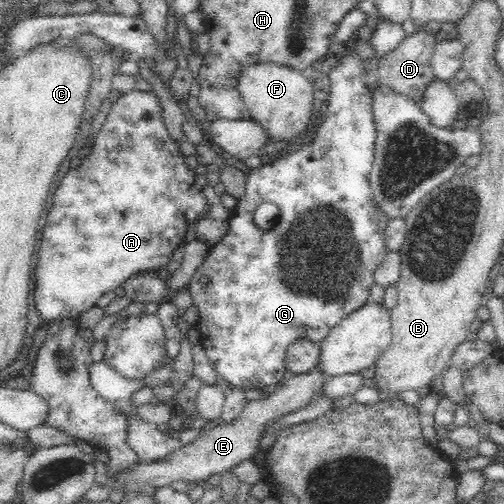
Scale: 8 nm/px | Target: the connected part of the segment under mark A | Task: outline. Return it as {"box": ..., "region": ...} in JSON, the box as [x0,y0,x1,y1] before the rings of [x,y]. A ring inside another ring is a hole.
{"box":[34,89,207,324],"region":[[[137,89],[122,94],[116,102],[112,103],[111,110],[104,121],[102,130],[98,133],[94,140],[94,147],[91,148],[91,154],[86,159],[82,159],[82,164],[76,170],[70,170],[66,178],[60,183],[60,188],[56,190],[50,199],[52,204],[47,215],[47,225],[44,228],[44,236],[40,244],[40,259],[34,269],[34,300],[38,315],[42,322],[50,324],[52,321],[62,319],[76,319],[82,312],[87,312],[90,308],[98,305],[99,299],[106,292],[113,290],[116,286],[120,286],[124,280],[128,280],[128,276],[132,276],[134,272],[144,272],[144,270],[159,270],[167,265],[174,250],[188,242],[191,236],[191,224],[184,219],[184,213],[188,208],[198,213],[205,211],[207,201],[201,195],[201,187],[195,186],[195,172],[190,172],[184,162],[185,156],[180,153],[178,144],[170,138],[164,122],[162,121],[162,108],[158,103],[158,98],[154,91],[143,92]]]}

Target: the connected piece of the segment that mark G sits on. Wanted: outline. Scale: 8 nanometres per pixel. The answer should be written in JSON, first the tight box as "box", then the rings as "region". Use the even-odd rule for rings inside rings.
{"box":[187,47,389,389],"region":[[[353,47],[340,58],[338,62],[329,70],[327,77],[329,80],[327,105],[322,121],[315,129],[312,140],[301,143],[291,154],[273,160],[271,163],[261,165],[255,170],[247,173],[244,195],[238,199],[238,203],[232,211],[228,232],[216,244],[211,246],[210,253],[194,273],[192,280],[187,284],[193,300],[193,306],[198,311],[198,323],[196,328],[200,330],[200,343],[204,347],[206,354],[212,362],[212,366],[218,376],[222,376],[226,382],[237,386],[237,388],[267,389],[275,387],[287,377],[288,372],[285,368],[285,352],[292,343],[299,338],[304,337],[314,343],[318,343],[328,336],[332,328],[354,313],[358,308],[364,307],[368,302],[368,290],[372,284],[375,284],[375,270],[382,264],[386,258],[387,247],[385,246],[385,228],[389,224],[388,216],[381,212],[381,209],[374,201],[369,177],[372,170],[373,160],[375,159],[375,138],[377,135],[375,122],[373,119],[373,90],[375,84],[370,75],[372,67],[369,60],[364,60]],[[262,203],[274,203],[279,209],[280,214],[277,217],[277,223],[269,230],[263,230],[252,222],[256,208]],[[202,278],[208,279],[206,284],[202,284]]]}

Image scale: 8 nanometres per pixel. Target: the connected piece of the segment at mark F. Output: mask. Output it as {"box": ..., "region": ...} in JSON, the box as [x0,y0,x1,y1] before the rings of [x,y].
{"box":[236,62,317,140],"region":[[[273,62],[248,64],[236,78],[236,88],[248,107],[251,120],[266,129],[271,138],[289,140],[302,134],[310,124],[310,112],[317,102],[311,78],[306,78],[291,66]]]}

